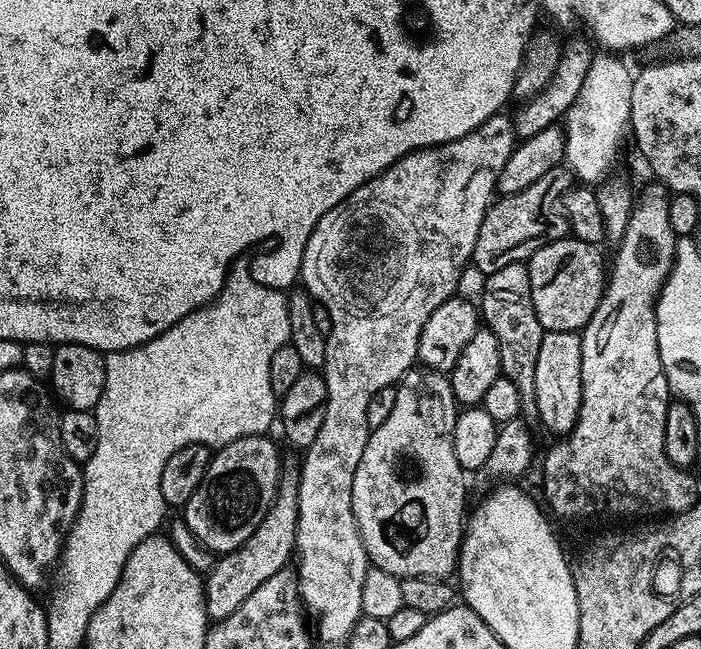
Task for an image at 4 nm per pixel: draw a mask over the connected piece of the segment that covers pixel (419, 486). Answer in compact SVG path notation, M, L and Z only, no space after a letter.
M412 370L403 377L402 383L396 388L394 410L390 410L390 418L382 422L382 426L371 429L366 442L366 450L362 450L362 462L358 462L358 470L354 470L354 486L352 487L352 509L360 537L364 540L371 563L375 567L386 570L392 576L438 576L448 578L457 571L460 559L460 541L464 539L466 527L466 508L464 512L464 476L465 469L460 467L458 458L454 458L454 442L452 431L458 415L456 396L452 393L451 379L445 373L431 370Z

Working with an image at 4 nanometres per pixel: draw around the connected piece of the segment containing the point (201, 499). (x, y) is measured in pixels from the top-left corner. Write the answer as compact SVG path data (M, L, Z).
M264 434L243 436L223 445L209 462L198 490L194 490L190 502L183 505L189 530L216 554L227 554L242 546L242 542L258 530L262 518L266 518L276 501L282 463L275 442L268 438Z

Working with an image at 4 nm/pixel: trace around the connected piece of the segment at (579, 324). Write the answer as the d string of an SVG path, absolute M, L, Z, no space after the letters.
M566 236L550 240L527 261L531 297L539 324L547 332L581 331L600 305L607 285L608 268L597 244Z

